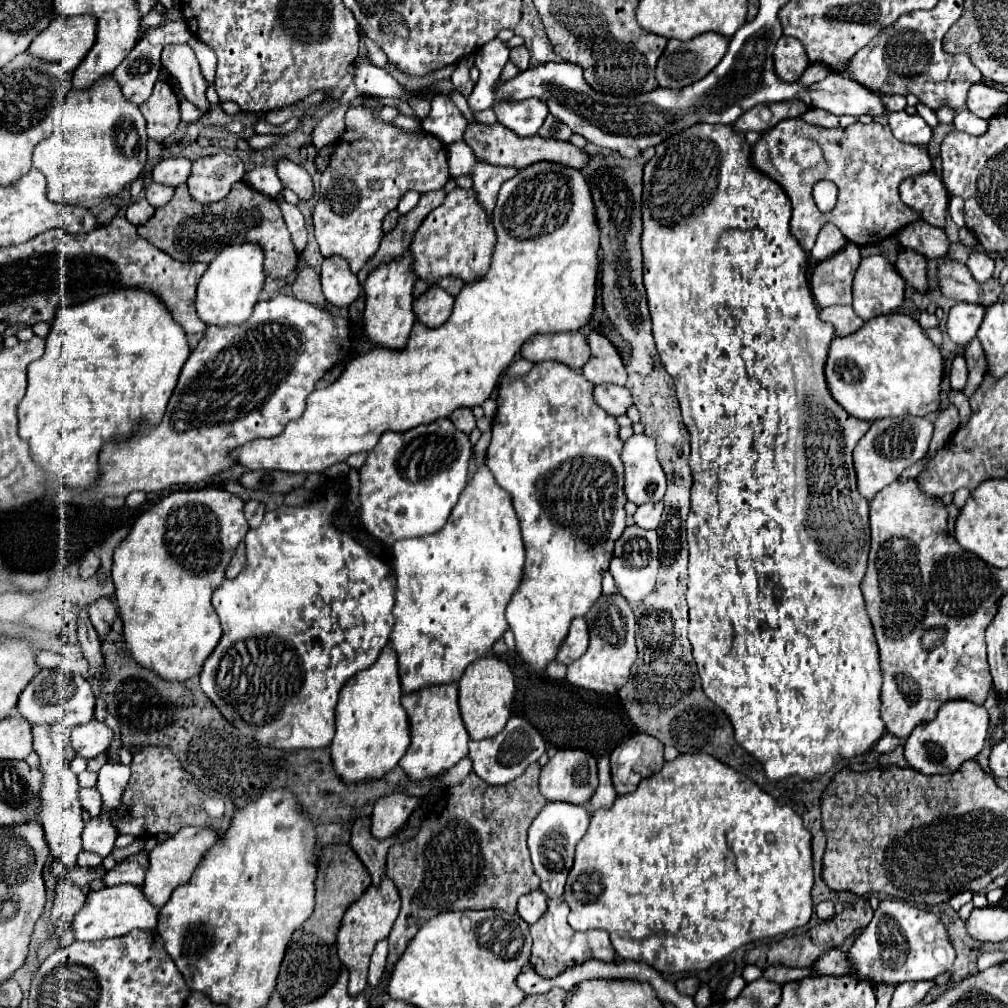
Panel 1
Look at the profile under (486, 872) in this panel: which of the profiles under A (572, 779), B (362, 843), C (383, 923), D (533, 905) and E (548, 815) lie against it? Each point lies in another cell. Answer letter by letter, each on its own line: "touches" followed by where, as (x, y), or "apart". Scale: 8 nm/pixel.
A: touches (538, 786)
B: touches (386, 860)
C: touches (399, 902)
D: touches (523, 895)
E: touches (529, 849)

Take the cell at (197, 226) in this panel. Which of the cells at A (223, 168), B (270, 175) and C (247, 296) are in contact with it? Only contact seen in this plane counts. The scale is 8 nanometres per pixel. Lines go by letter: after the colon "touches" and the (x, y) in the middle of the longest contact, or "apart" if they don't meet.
A: touches (209, 202)
B: touches (258, 190)
C: touches (245, 243)

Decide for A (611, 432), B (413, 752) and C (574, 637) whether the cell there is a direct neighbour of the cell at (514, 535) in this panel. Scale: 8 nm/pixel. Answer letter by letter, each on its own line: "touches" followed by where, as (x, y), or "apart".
A: touches (521, 537)
B: touches (429, 687)
C: apart

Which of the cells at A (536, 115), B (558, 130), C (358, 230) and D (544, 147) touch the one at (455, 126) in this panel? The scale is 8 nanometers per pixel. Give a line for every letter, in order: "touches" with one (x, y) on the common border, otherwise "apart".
A: apart
B: apart
C: touches (435, 137)
D: touches (464, 132)

